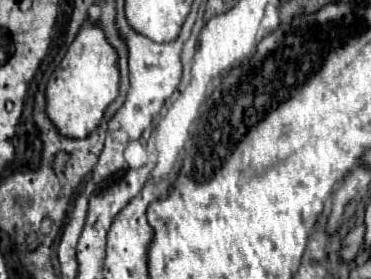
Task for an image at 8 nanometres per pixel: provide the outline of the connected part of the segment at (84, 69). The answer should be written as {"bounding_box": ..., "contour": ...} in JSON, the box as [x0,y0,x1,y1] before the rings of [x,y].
{"bounding_box":[46,21,118,137],"contour":[[[86,21],[46,85],[46,113],[62,137],[88,137],[104,119],[106,107],[118,95],[116,53],[108,45],[100,27]]]}

